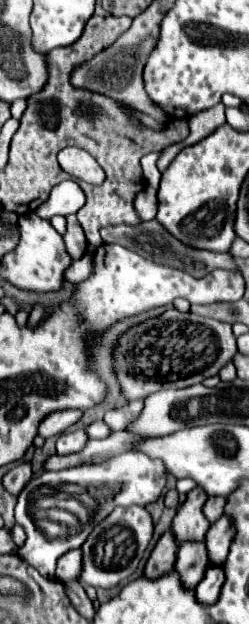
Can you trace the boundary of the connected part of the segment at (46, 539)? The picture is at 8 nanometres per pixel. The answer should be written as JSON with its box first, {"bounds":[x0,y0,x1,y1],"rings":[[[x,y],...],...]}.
{"bounds":[16,453,166,579],"rings":[[[144,453],[116,455],[98,465],[76,465],[62,471],[44,471],[32,479],[16,503],[16,523],[24,527],[28,539],[18,555],[40,571],[40,575],[54,579],[56,561],[70,549],[78,549],[90,535],[92,527],[100,523],[114,507],[148,505],[156,501],[166,485],[166,467]]]}

